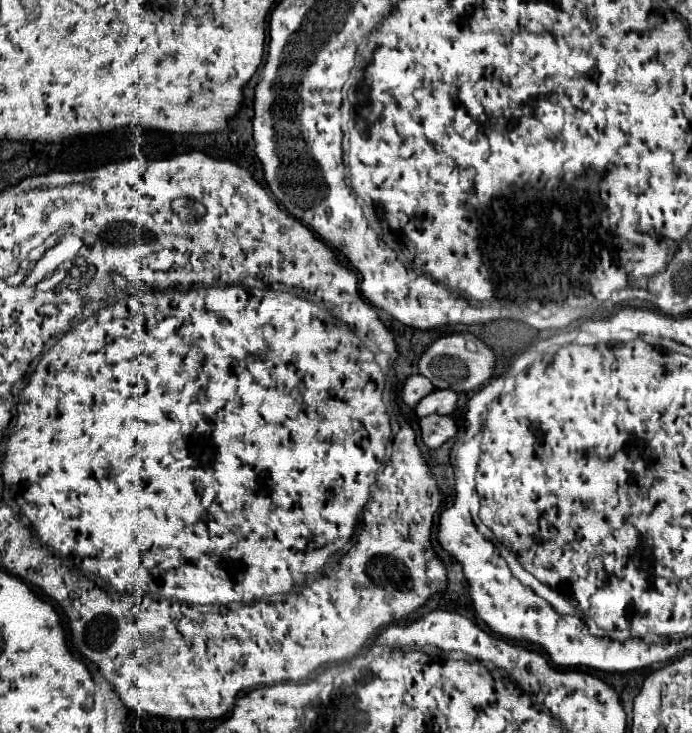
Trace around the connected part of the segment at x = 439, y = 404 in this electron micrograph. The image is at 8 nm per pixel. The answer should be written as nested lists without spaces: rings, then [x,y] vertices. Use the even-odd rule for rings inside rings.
[[[433,390],[427,394],[413,410],[419,418],[435,414],[435,412],[453,412],[457,404],[457,392],[453,390]]]

